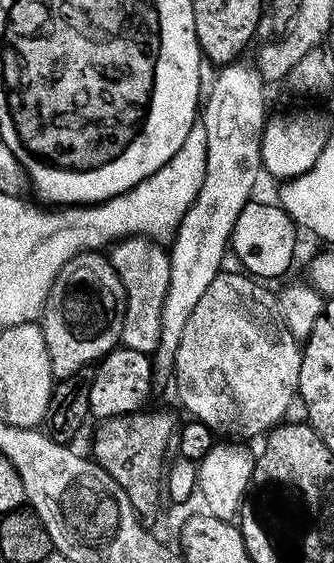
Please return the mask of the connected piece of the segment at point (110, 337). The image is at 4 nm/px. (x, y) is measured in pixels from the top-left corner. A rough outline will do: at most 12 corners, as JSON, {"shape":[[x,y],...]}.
{"shape":[[103,252],[71,257],[38,324],[53,378],[120,345],[124,288]]}

